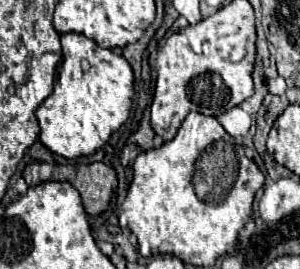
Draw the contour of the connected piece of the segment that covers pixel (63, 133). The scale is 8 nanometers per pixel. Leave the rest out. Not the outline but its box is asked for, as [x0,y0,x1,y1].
[36,34,134,158]

